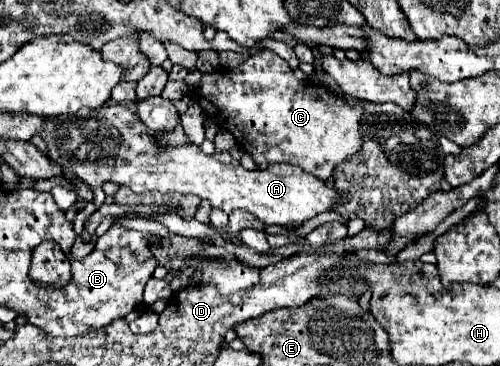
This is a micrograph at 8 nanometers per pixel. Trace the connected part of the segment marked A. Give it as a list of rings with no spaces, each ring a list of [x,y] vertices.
[[[108,104],[96,110],[82,108],[72,116],[48,118],[40,136],[50,148],[50,158],[64,168],[70,168],[94,188],[110,180],[132,188],[136,194],[148,190],[158,190],[162,194],[194,194],[226,214],[246,210],[264,224],[304,224],[310,218],[332,210],[338,200],[346,198],[346,194],[340,194],[334,186],[328,186],[324,180],[298,166],[272,164],[266,170],[250,172],[242,166],[222,164],[214,160],[214,156],[206,156],[196,144],[162,148],[140,118],[122,104]]]

